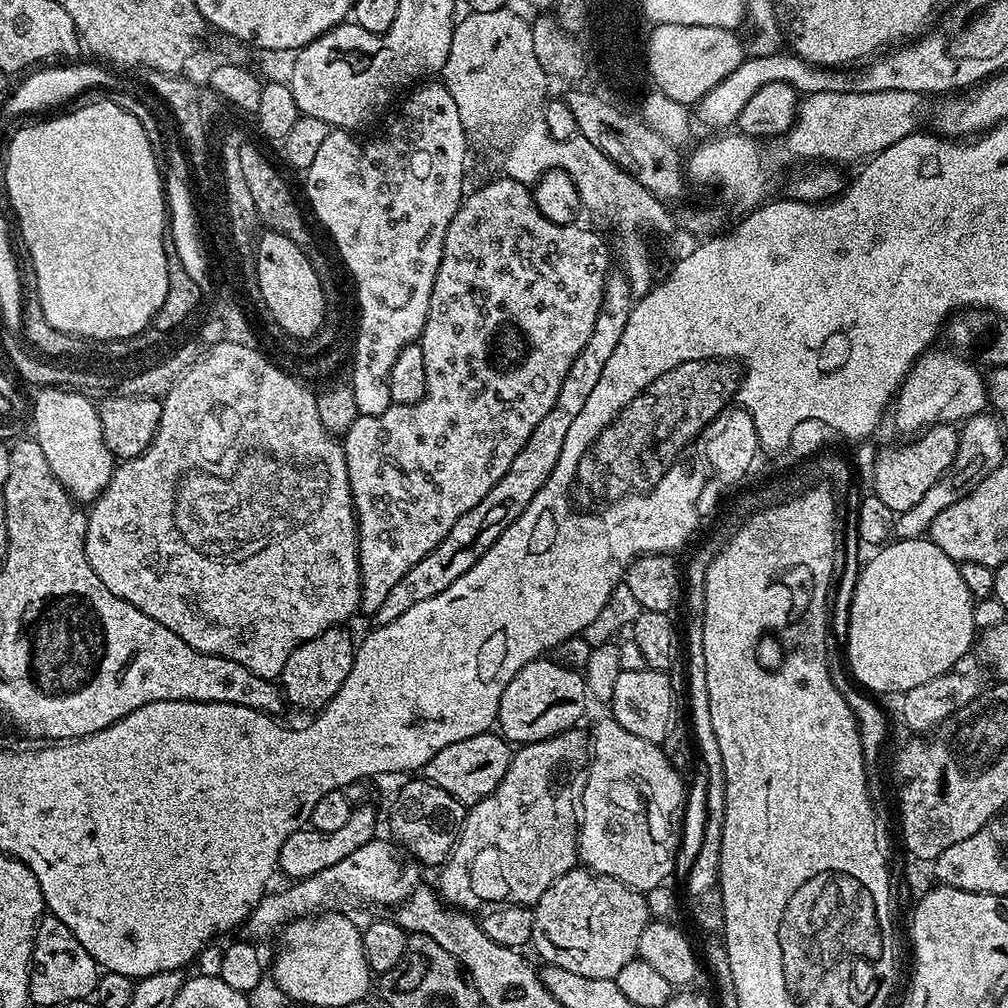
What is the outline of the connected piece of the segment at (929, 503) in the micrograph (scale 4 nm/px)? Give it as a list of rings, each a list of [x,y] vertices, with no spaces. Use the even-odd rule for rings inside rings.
[[[992,414],[970,416],[963,421],[959,429],[960,441],[958,450],[954,454],[954,462],[941,474],[938,482],[934,482],[934,486],[926,490],[918,506],[910,506],[910,510],[897,515],[896,525],[892,528],[892,536],[898,540],[921,539],[934,522],[934,518],[942,514],[942,510],[946,510],[946,506],[954,506],[954,502],[966,498],[966,494],[973,492],[999,464],[1005,463],[1003,431],[1005,432],[1005,429],[999,419]]]

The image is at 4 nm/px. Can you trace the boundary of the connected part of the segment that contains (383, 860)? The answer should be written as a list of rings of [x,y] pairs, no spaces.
[[[373,838],[366,846],[358,846],[354,854],[334,862],[326,870],[308,876],[304,880],[289,883],[285,892],[269,891],[260,900],[260,905],[249,914],[246,921],[247,935],[253,941],[261,942],[267,936],[275,937],[287,924],[302,916],[313,917],[322,912],[344,912],[359,904],[400,904],[415,888],[421,887],[421,865],[406,858],[399,844],[391,839]]]

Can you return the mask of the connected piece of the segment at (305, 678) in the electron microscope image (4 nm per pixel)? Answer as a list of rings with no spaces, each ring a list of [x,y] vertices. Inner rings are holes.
[[[337,626],[302,642],[286,658],[286,666],[278,678],[282,685],[282,695],[289,705],[296,708],[305,708],[306,711],[315,713],[332,701],[334,694],[346,682],[350,674],[350,666],[354,666],[354,658],[358,647],[357,641],[352,641],[352,636],[347,632],[347,627]]]

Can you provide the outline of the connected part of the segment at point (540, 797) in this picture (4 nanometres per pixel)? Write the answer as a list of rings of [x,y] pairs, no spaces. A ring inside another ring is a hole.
[[[579,727],[567,728],[564,732],[554,734],[550,738],[546,738],[542,742],[534,742],[533,744],[519,745],[512,753],[512,761],[506,770],[504,777],[495,790],[486,798],[482,798],[482,802],[471,805],[467,809],[464,825],[460,828],[460,837],[456,840],[456,844],[452,847],[452,852],[444,861],[440,872],[440,884],[438,883],[438,891],[445,901],[451,907],[461,910],[476,910],[480,903],[484,906],[495,906],[497,904],[522,904],[525,906],[535,906],[542,898],[542,894],[546,894],[546,890],[555,880],[562,878],[562,874],[566,874],[578,864],[578,849],[576,846],[576,837],[578,835],[578,788],[576,784],[576,775],[583,773],[590,763],[590,736],[587,731],[580,732]]]

